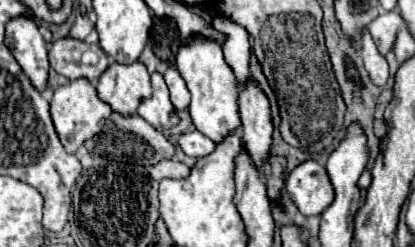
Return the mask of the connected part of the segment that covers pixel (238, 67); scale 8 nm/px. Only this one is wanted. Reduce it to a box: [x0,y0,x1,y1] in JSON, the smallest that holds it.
[213,17,251,87]

